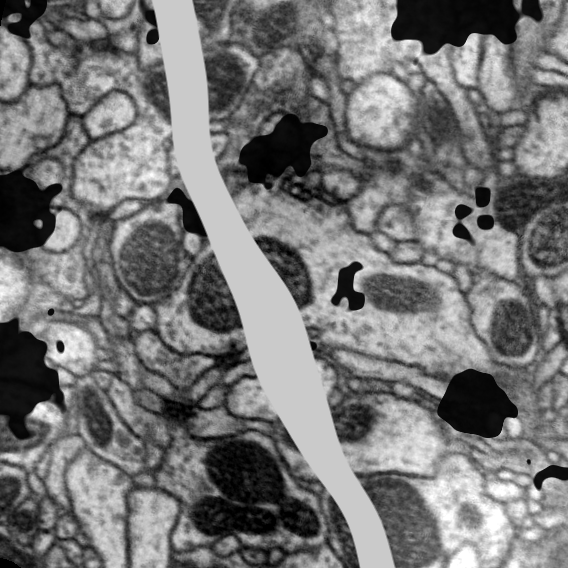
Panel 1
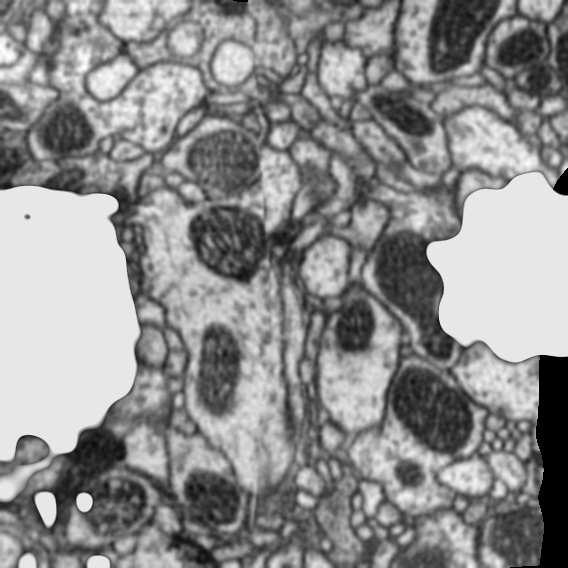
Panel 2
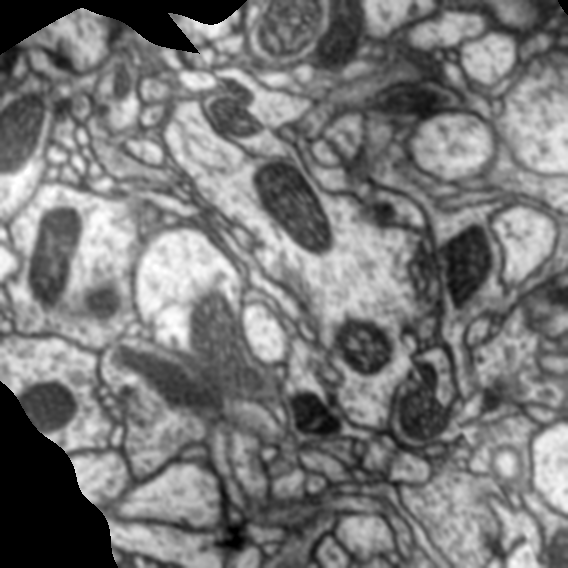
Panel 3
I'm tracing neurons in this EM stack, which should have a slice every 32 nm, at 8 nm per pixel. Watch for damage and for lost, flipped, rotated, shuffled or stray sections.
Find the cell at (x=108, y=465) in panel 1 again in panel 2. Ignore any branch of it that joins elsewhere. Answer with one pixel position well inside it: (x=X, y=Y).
(x=480, y=141)

